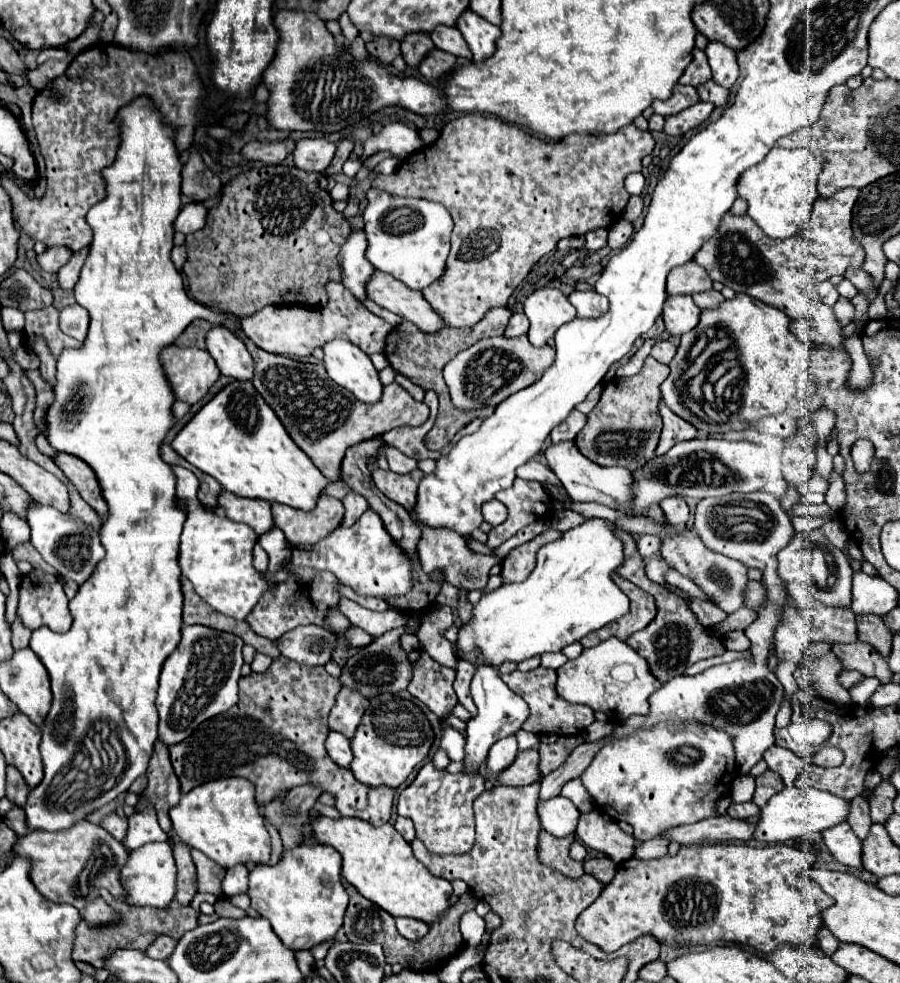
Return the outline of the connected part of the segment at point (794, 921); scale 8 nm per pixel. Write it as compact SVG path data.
M689 845L689 847L681 847L679 853L675 857L659 857L659 859L649 859L649 861L639 861L639 859L627 859L617 867L617 873L613 877L613 881L605 887L605 891L577 917L575 921L575 929L577 933L585 939L591 941L595 945L599 945L603 951L617 951L621 945L635 941L641 933L649 933L653 937L657 937L657 941L665 941L667 945L675 947L675 945L715 945L715 943L745 943L755 947L761 953L769 953L775 951L775 947L779 947L781 943L793 943L793 945L803 945L803 947L813 947L817 945L815 933L817 929L823 925L821 921L821 911L827 909L829 905L833 905L833 899L829 895L825 895L821 891L821 887L817 883L809 883L805 881L803 873L807 867L813 865L813 857L795 849L795 847L785 847L785 845L765 845L765 847L751 847L751 845Z

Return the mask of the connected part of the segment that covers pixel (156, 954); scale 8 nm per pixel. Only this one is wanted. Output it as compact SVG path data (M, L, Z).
M159 935L159 937L155 937L155 941L145 949L145 955L153 957L153 959L165 959L165 957L169 957L169 953L173 951L173 945L175 945L175 943L177 943L177 941L171 939L169 935Z

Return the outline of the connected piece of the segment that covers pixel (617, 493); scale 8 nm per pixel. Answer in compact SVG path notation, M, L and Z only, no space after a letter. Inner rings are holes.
M575 441L553 443L545 451L545 457L547 457L547 463L549 463L551 471L559 477L561 485L565 485L571 503L597 501L597 503L607 505L611 509L619 509L621 503L625 505L625 501L629 501L629 481L633 481L631 479L631 471L621 469L621 467L601 467L601 465L595 465L593 461L585 459L585 455L577 449Z

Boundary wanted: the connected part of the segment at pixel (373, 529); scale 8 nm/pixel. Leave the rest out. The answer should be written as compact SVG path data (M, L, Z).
M367 509L355 525L351 527L337 527L325 539L315 545L297 545L293 547L293 557L285 567L285 573L277 573L281 577L289 577L297 567L315 567L317 571L329 571L341 581L349 585L357 595L377 597L377 599L391 599L399 595L407 595L413 589L413 557L407 555L397 541L387 533L381 517Z

